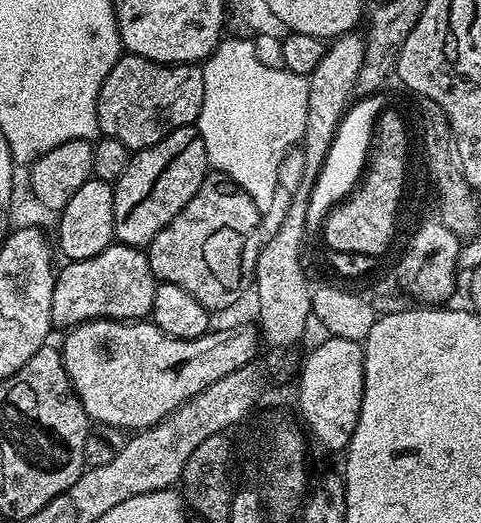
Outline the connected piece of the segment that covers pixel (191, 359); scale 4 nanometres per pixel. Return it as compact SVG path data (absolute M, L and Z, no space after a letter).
M149 320L140 321L86 321L75 325L65 334L60 344L62 362L74 385L86 416L98 425L111 425L123 431L141 431L151 429L160 423L172 411L176 411L188 399L192 399L204 387L232 375L240 367L259 356L260 337L253 328L208 332L196 339L176 339Z

